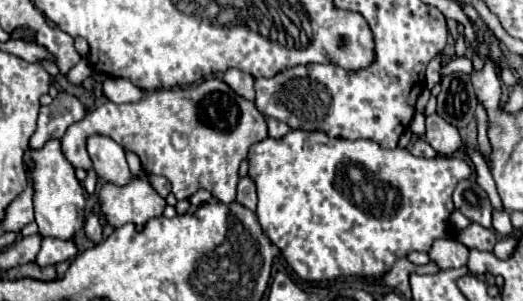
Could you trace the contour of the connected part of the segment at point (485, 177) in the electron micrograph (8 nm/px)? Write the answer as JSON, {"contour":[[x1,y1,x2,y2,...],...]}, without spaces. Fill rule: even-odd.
{"contour":[[477,149,471,151,469,157,471,157,473,167,475,167,475,173,477,173,477,183,487,191,493,209,495,209,495,211,501,211,501,209,503,209,503,203,501,203,501,197,499,197,499,193,497,193,497,189,495,189,495,181,493,181,493,177,491,177,491,171,489,171,487,163,483,161,483,157,481,157,481,153,479,153]]}

